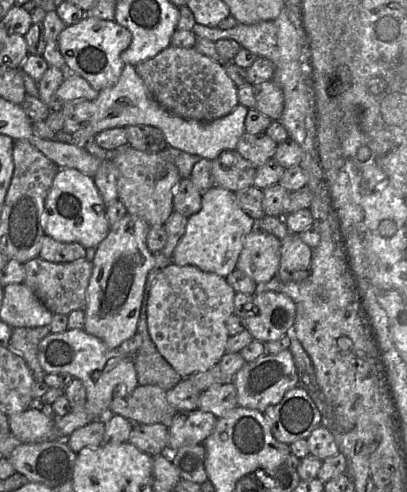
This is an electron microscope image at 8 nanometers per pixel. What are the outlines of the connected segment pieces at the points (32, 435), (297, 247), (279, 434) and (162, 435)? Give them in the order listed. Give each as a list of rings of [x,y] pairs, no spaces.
[[[28,408],[8,416],[10,431],[21,443],[37,443],[56,440],[53,436],[54,419],[44,415],[41,410]]]
[[[290,234],[282,241],[278,278],[282,282],[299,282],[311,274],[312,248],[298,234]]]
[[[300,386],[287,391],[278,404],[267,407],[263,413],[274,438],[288,445],[297,440],[307,439],[322,424],[319,409],[307,391]]]
[[[163,423],[134,424],[129,435],[131,444],[150,456],[166,453],[169,430]]]

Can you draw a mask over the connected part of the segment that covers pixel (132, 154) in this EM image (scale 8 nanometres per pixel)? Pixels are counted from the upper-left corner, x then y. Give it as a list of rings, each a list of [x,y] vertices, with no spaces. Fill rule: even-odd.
[[[124,145],[124,146],[121,146],[119,148],[114,149],[114,150],[109,150],[109,151],[115,151],[112,158],[107,158],[107,159],[112,159],[114,164],[117,167],[117,170],[118,170],[118,183],[117,183],[118,199],[125,205],[128,213],[131,213],[133,215],[140,217],[149,226],[164,225],[165,222],[167,221],[167,219],[169,218],[169,216],[174,211],[174,209],[173,209],[174,190],[175,190],[176,186],[178,185],[178,183],[180,182],[180,180],[182,179],[179,175],[178,169],[175,166],[175,164],[173,162],[171,162],[170,160],[168,160],[167,155],[162,154],[161,151],[157,152],[157,153],[144,152],[144,151],[135,149],[130,145]]]

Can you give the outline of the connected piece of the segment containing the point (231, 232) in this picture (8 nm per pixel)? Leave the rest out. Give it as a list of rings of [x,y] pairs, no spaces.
[[[214,185],[203,193],[201,209],[188,217],[185,234],[174,249],[172,261],[178,266],[192,265],[225,278],[236,269],[243,240],[255,228],[256,221],[239,207],[234,192]]]

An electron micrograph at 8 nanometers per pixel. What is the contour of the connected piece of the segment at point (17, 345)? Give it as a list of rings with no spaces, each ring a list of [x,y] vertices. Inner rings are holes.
[[[49,325],[12,328],[9,348],[25,360],[35,381],[43,381],[46,374],[39,362],[38,345],[49,333]]]

